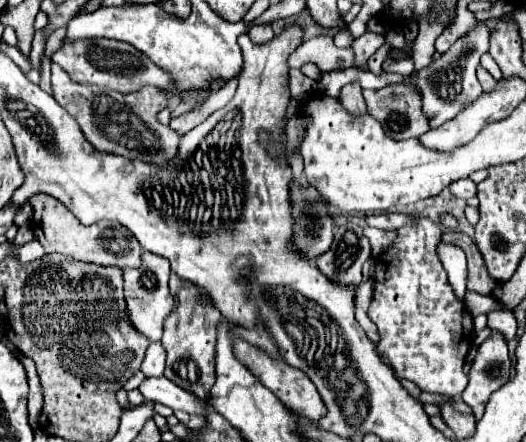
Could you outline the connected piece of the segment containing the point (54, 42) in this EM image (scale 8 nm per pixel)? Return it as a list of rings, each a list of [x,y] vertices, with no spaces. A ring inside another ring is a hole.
[[[59,28],[55,30],[49,40],[47,40],[47,48],[45,48],[45,56],[51,60],[51,56],[61,48],[61,42],[63,42],[63,34],[65,34],[65,28]]]

